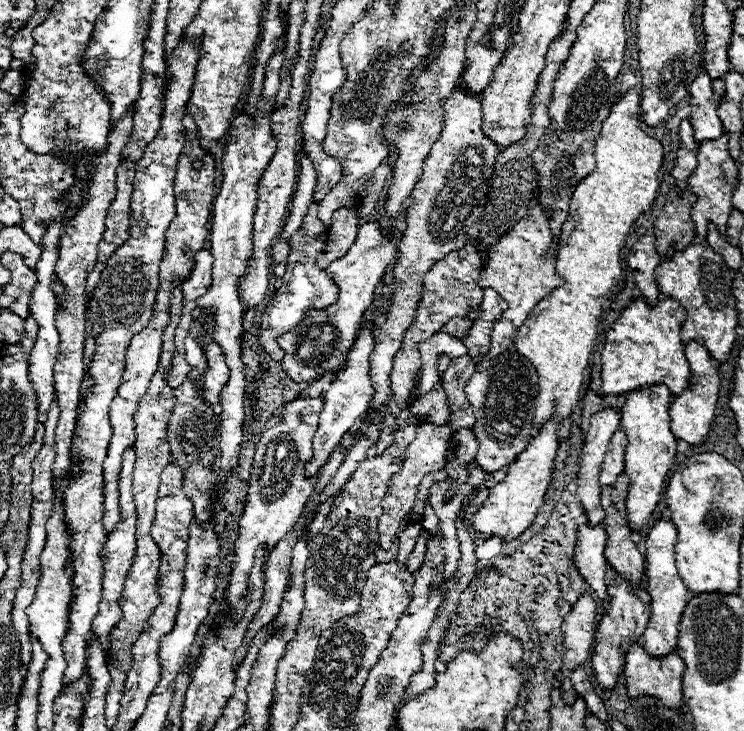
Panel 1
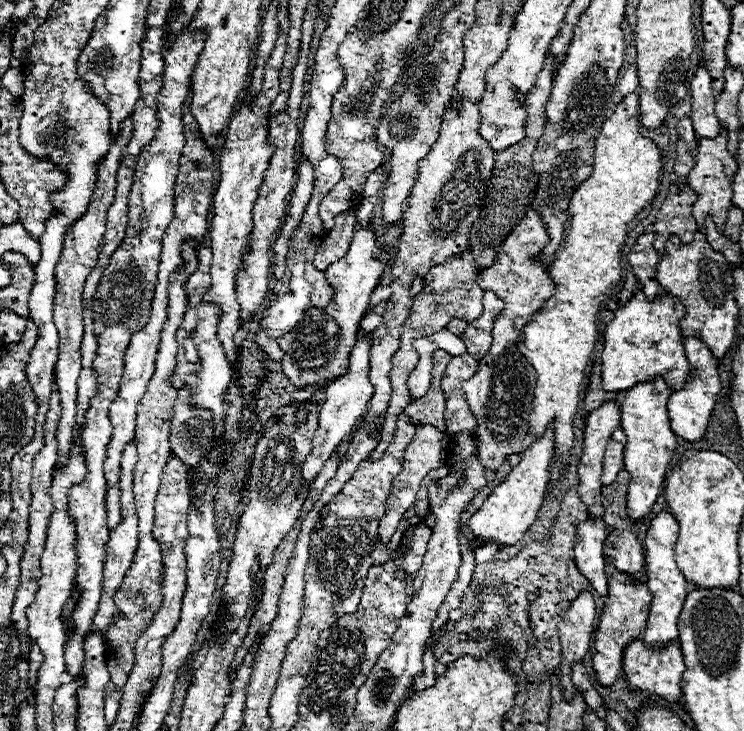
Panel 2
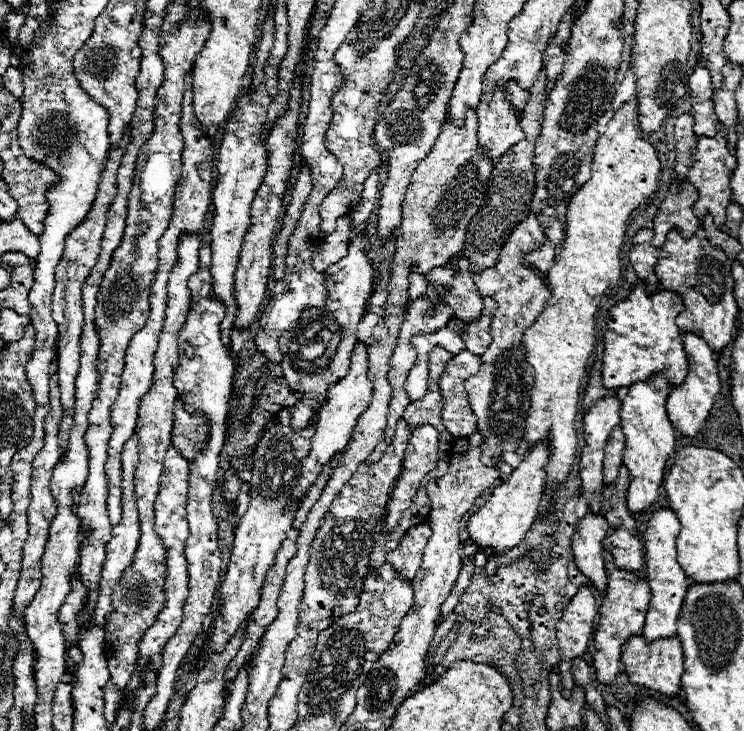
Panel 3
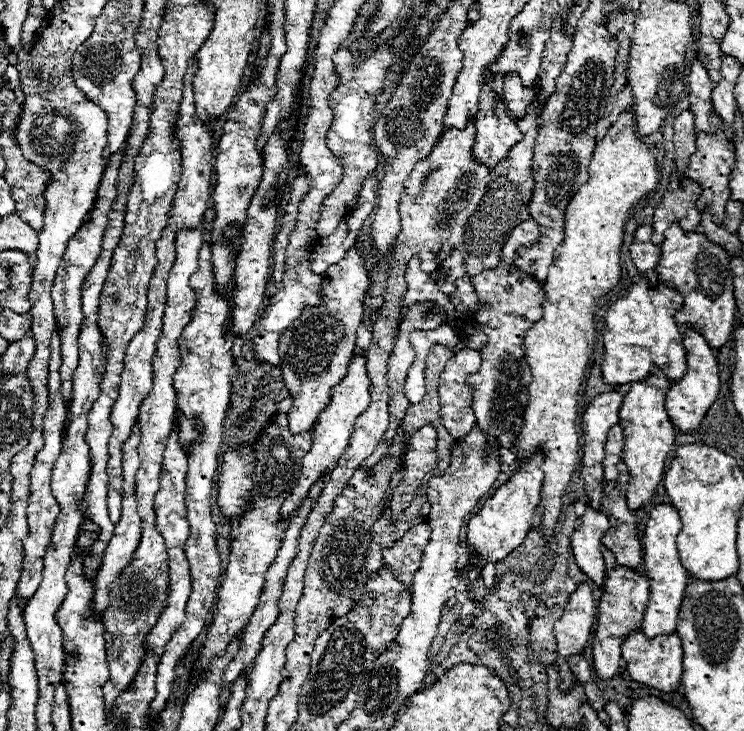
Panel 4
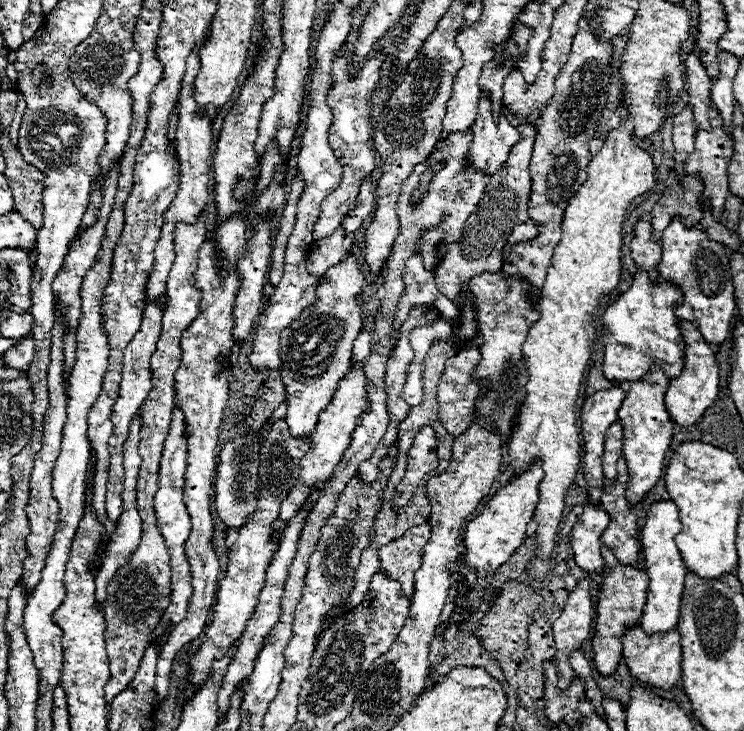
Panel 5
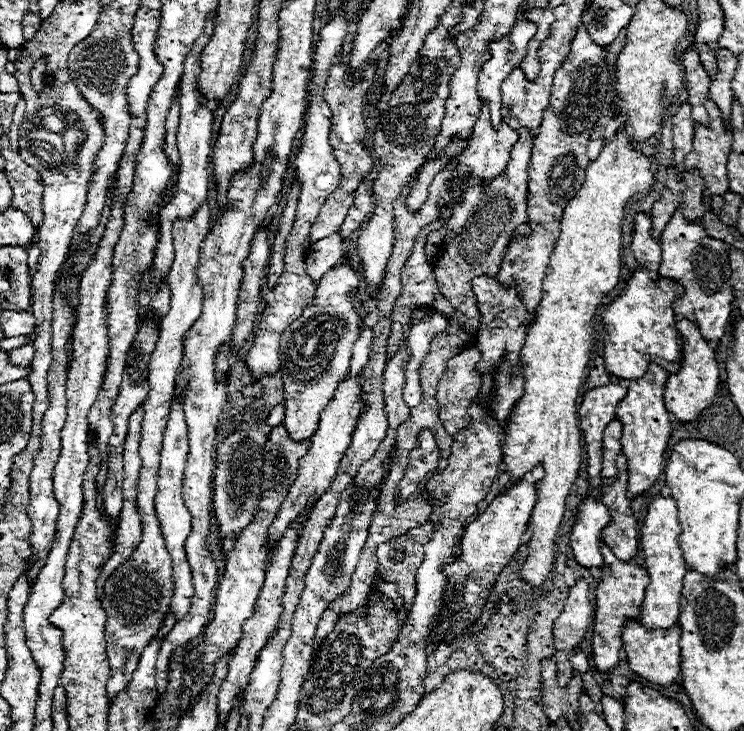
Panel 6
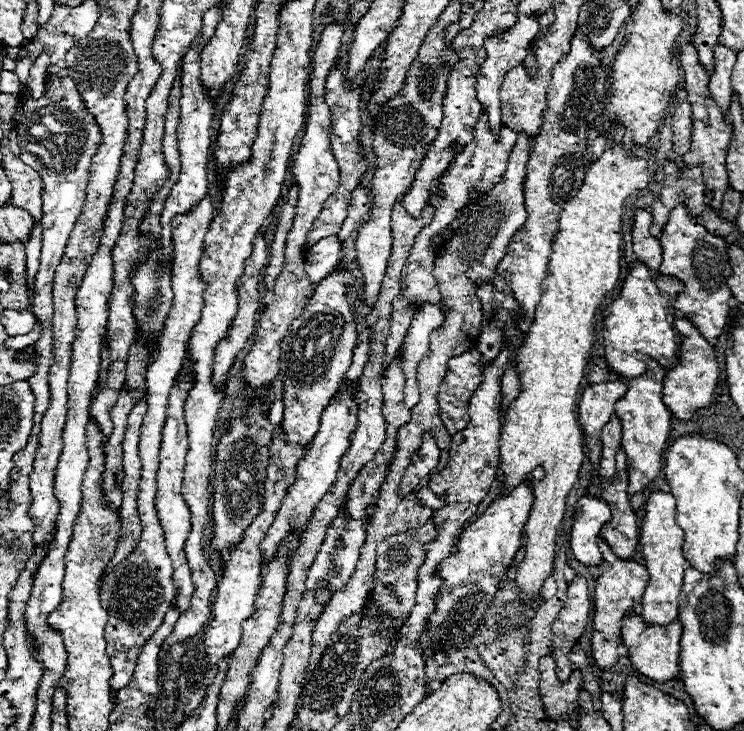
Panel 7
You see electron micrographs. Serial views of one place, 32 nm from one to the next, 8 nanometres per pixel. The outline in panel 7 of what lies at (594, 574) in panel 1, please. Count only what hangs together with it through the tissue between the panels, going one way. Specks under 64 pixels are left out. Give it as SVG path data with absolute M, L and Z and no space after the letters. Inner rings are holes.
M582 496L572 522L570 546L576 560L584 566L598 566L602 554L598 550L598 536L602 526L610 520L610 506L596 496Z

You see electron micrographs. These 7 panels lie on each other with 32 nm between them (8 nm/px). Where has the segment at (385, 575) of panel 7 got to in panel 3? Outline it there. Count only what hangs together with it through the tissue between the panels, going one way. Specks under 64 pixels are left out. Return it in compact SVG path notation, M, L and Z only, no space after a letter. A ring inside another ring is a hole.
M414 526L408 530L404 540L398 544L394 552L388 552L386 560L402 574L406 580L412 580L418 572L424 556L424 548L432 536L430 526Z

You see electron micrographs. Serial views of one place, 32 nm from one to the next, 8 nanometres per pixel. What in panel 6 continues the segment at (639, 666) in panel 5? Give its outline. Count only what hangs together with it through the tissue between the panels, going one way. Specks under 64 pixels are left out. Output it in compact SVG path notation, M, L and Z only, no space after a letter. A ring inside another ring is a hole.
M632 620L624 626L622 630L622 640L624 640L624 652L630 670L638 676L644 678L652 684L658 686L670 686L680 680L680 626L672 626L668 630L646 630L640 620Z

